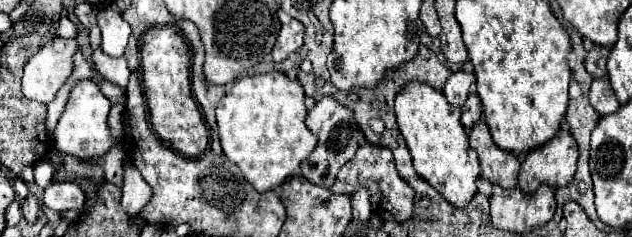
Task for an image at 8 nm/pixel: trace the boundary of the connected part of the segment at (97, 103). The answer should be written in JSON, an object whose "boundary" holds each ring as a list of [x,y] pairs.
{"boundary":[[[91,80],[77,82],[71,90],[65,112],[61,114],[61,118],[57,122],[55,148],[65,154],[77,156],[79,160],[105,156],[113,146],[121,144],[121,140],[109,130],[109,124],[107,124],[109,110],[111,110],[111,102],[105,98],[105,94],[101,92],[101,88],[95,82],[91,82]]]}

